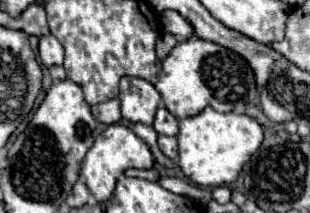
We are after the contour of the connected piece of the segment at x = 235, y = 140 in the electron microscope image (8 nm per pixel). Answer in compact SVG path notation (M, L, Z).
M205 108L197 116L179 120L179 166L183 174L199 186L221 186L237 180L241 168L249 162L251 154L263 142L261 124L247 116L235 112L215 112L213 108Z

